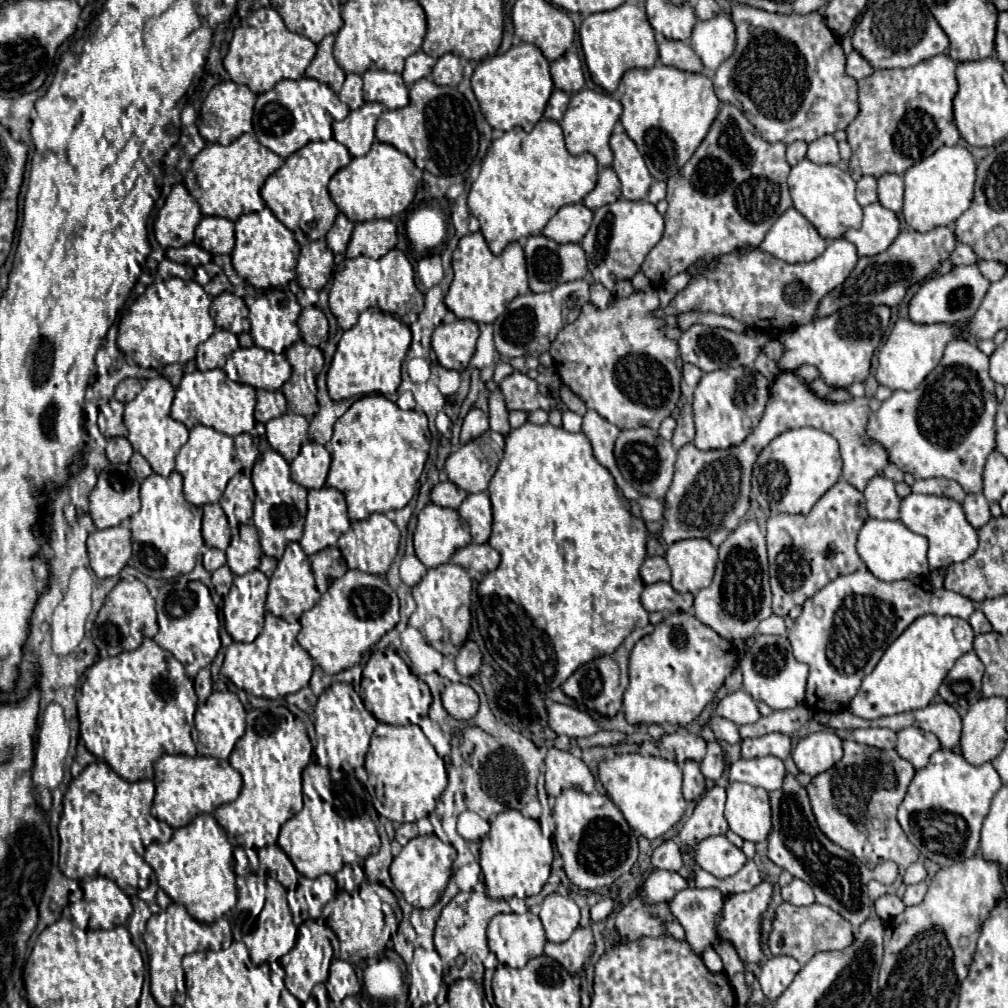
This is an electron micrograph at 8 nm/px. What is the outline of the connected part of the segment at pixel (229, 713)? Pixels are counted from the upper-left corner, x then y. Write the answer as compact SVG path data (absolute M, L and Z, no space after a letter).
M212 692L210 698L196 708L196 716L194 716L194 726L198 730L198 742L196 742L198 754L226 760L230 756L230 752L234 750L234 744L244 734L244 726L246 726L244 718L246 718L246 710L236 694Z

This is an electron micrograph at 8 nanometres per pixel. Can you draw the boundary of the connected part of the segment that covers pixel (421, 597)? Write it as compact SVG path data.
M442 564L436 568L430 568L426 572L426 576L412 588L412 596L416 600L416 610L410 616L410 626L422 630L424 622L432 616L440 618L442 626L444 626L444 636L438 642L432 642L432 646L442 652L444 656L456 656L468 636L470 630L470 590L472 590L472 580L468 576L468 572L464 568L460 568L458 564Z

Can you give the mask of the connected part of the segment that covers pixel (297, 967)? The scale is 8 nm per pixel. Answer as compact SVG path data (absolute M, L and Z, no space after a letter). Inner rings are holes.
M306 920L302 926L298 928L298 940L294 944L294 948L280 958L280 964L285 972L285 986L290 990L292 996L296 996L300 1002L306 1002L312 988L320 982L328 980L330 963L334 958L340 959L340 942L335 932L325 924L316 920ZM333 947L333 948L332 948Z

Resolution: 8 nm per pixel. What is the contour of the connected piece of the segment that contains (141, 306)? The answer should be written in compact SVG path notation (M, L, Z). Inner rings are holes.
M182 278L156 280L156 282L150 284L150 286L146 288L146 292L144 292L142 296L138 296L138 298L130 304L130 308L124 312L124 316L122 316L122 320L120 320L120 330L118 330L118 348L120 348L126 356L130 354L132 360L134 360L138 366L142 366L142 368L156 368L156 370L160 370L160 368L164 368L164 366L168 366L168 364L174 364L174 362L186 364L188 360L192 360L192 358L196 356L198 344L202 344L204 340L208 340L208 338L212 336L212 332L214 332L214 320L212 320L212 316L210 316L210 304L212 304L212 298L204 292L204 288L202 288L196 280L182 280Z

